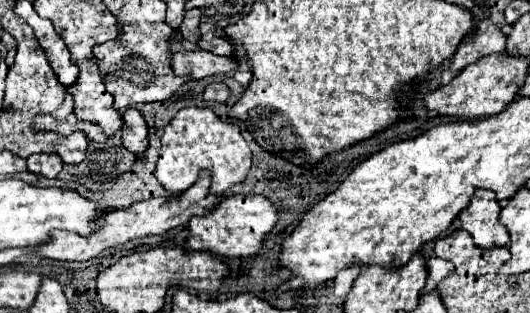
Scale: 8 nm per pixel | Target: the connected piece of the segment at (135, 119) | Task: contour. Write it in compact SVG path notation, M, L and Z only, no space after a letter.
M126 110L124 112L124 128L122 128L122 144L126 150L140 156L148 146L148 128L138 110Z

